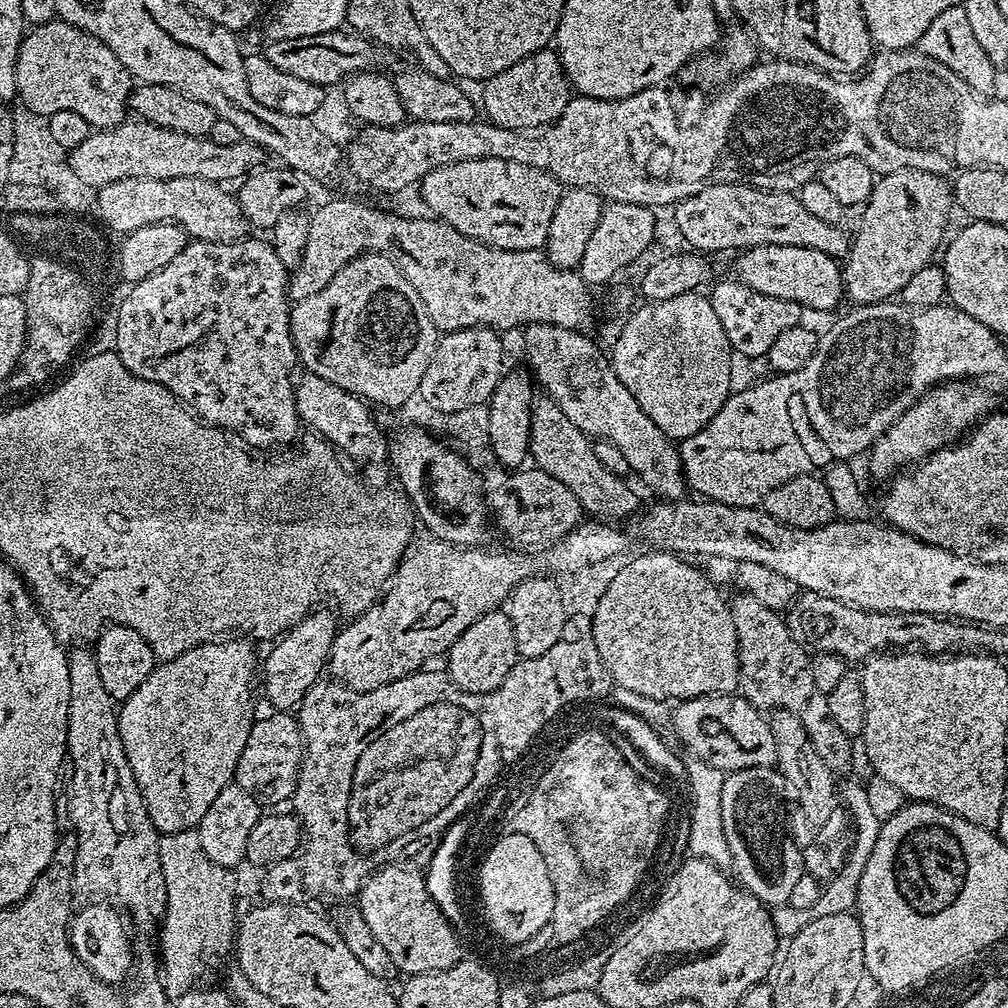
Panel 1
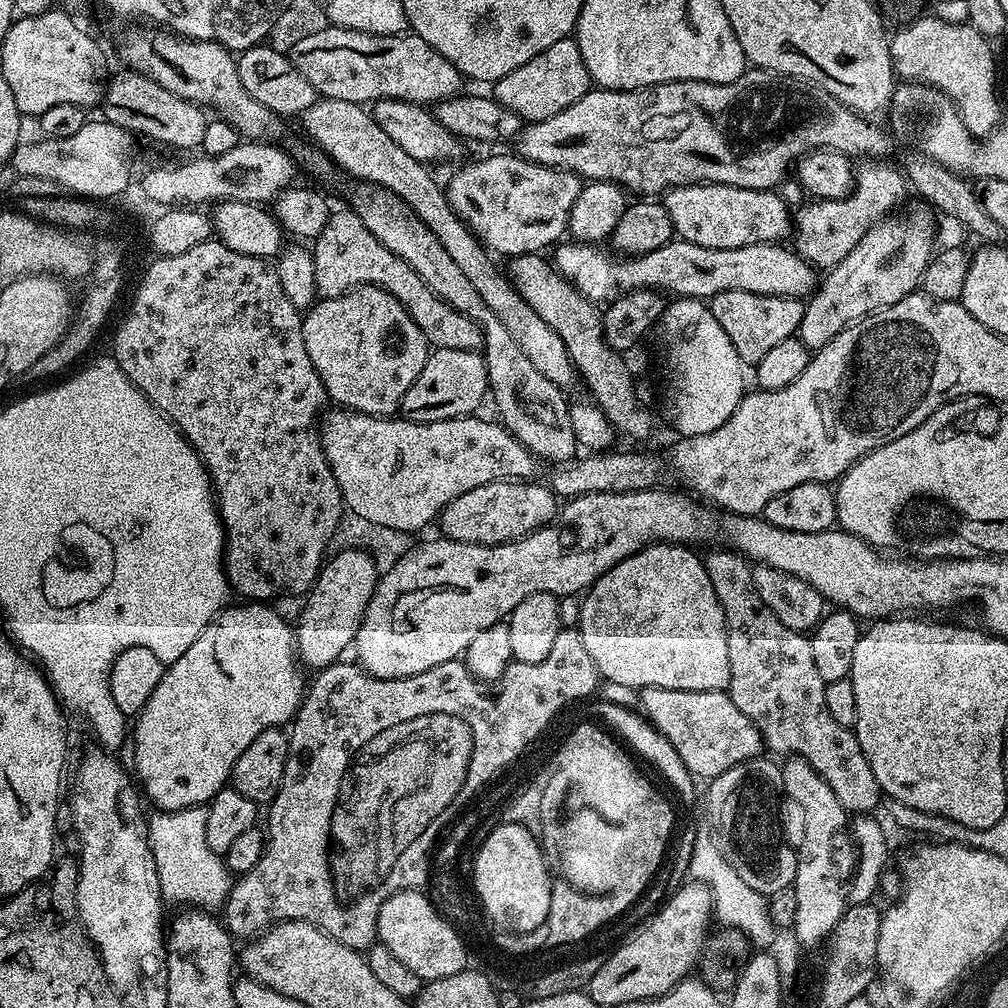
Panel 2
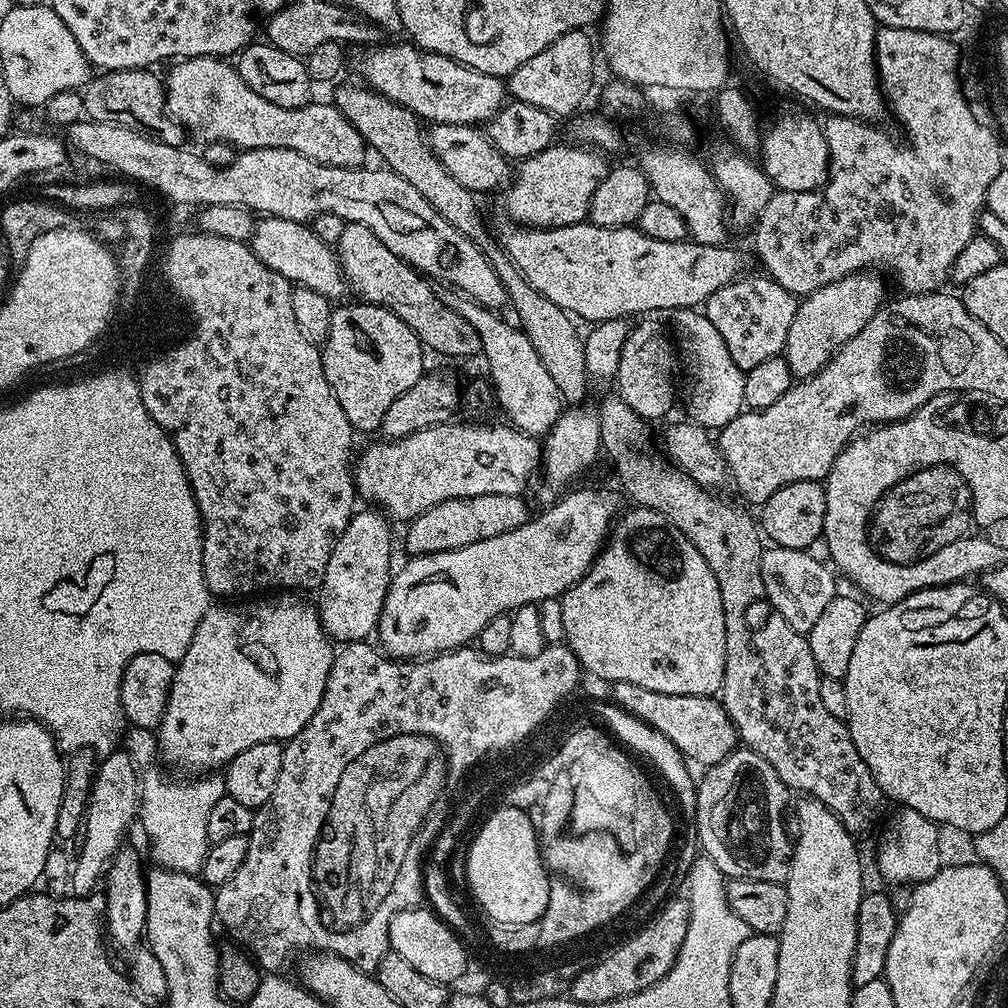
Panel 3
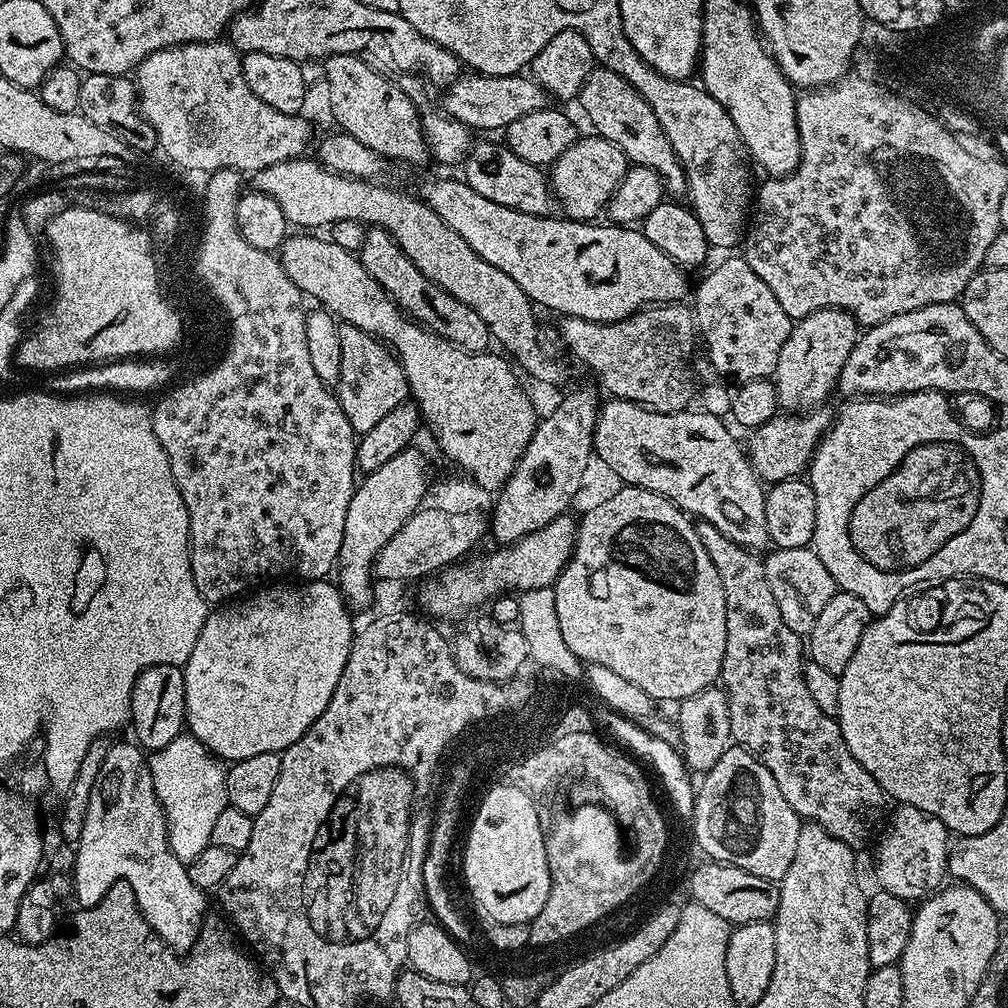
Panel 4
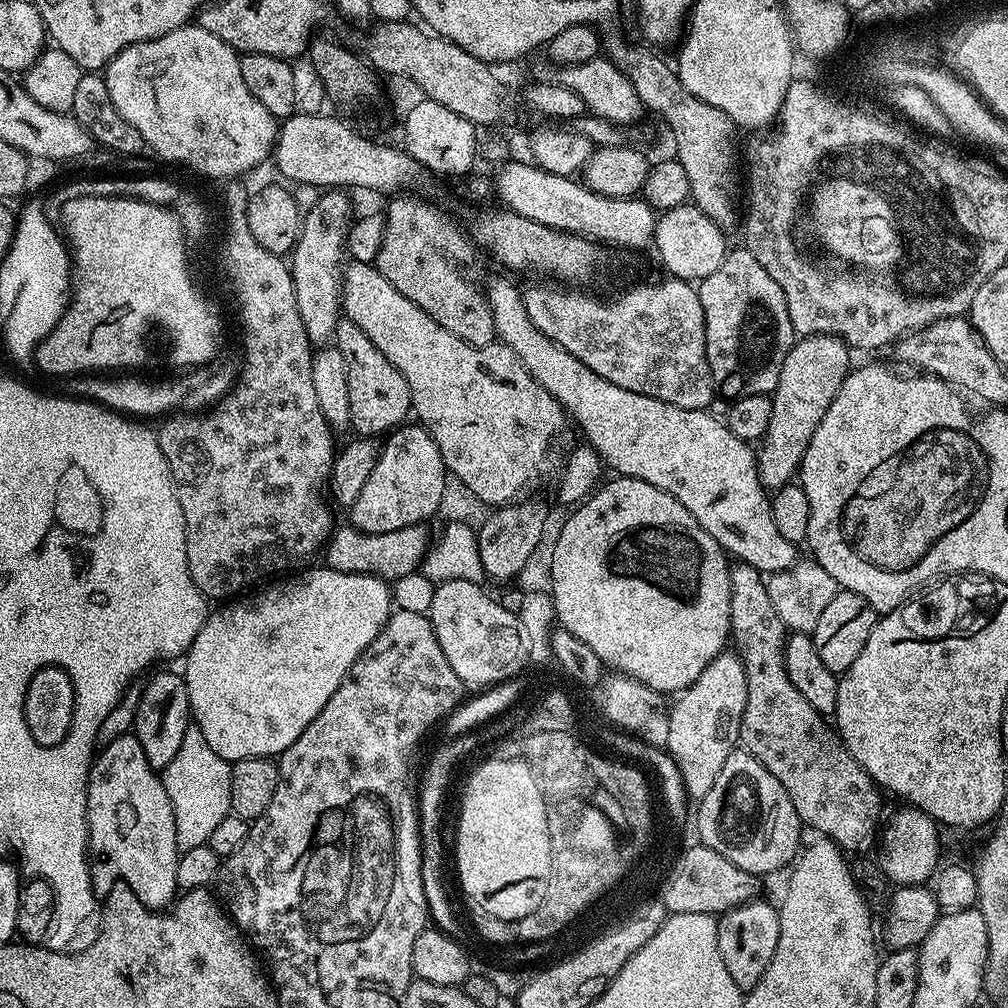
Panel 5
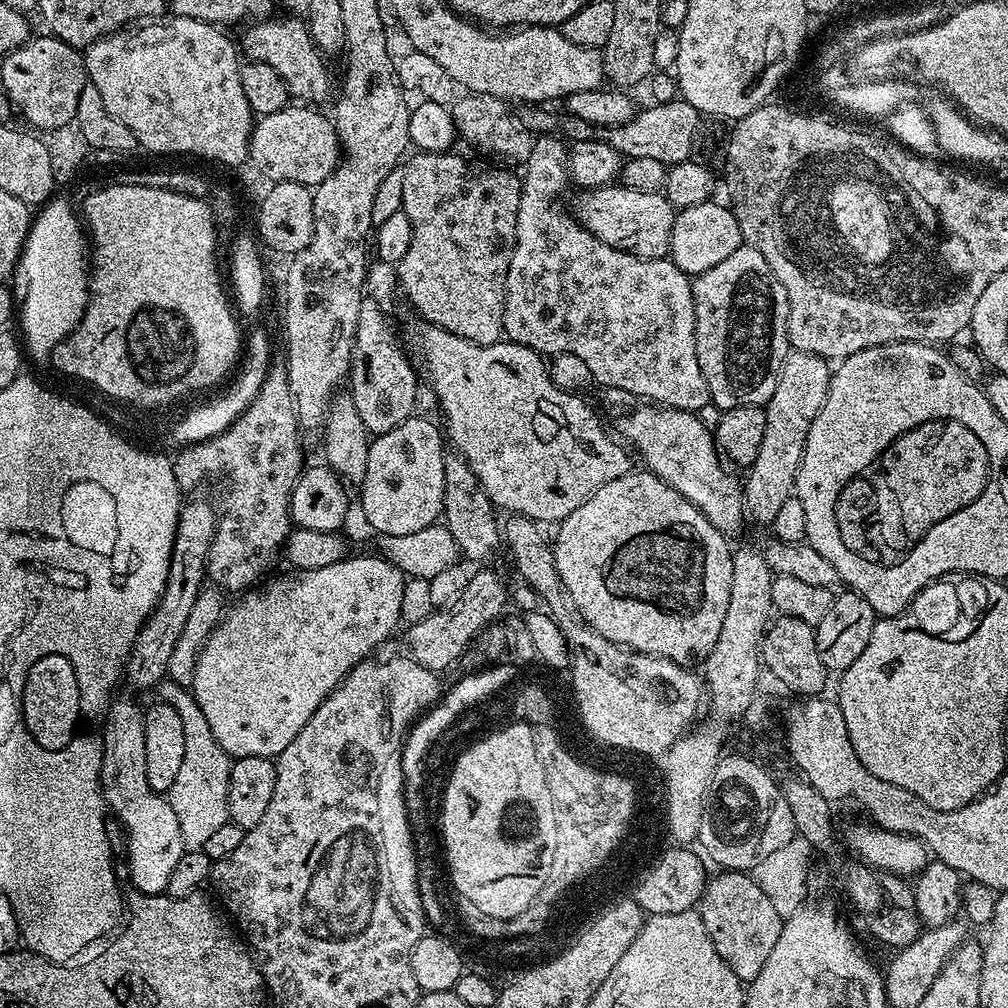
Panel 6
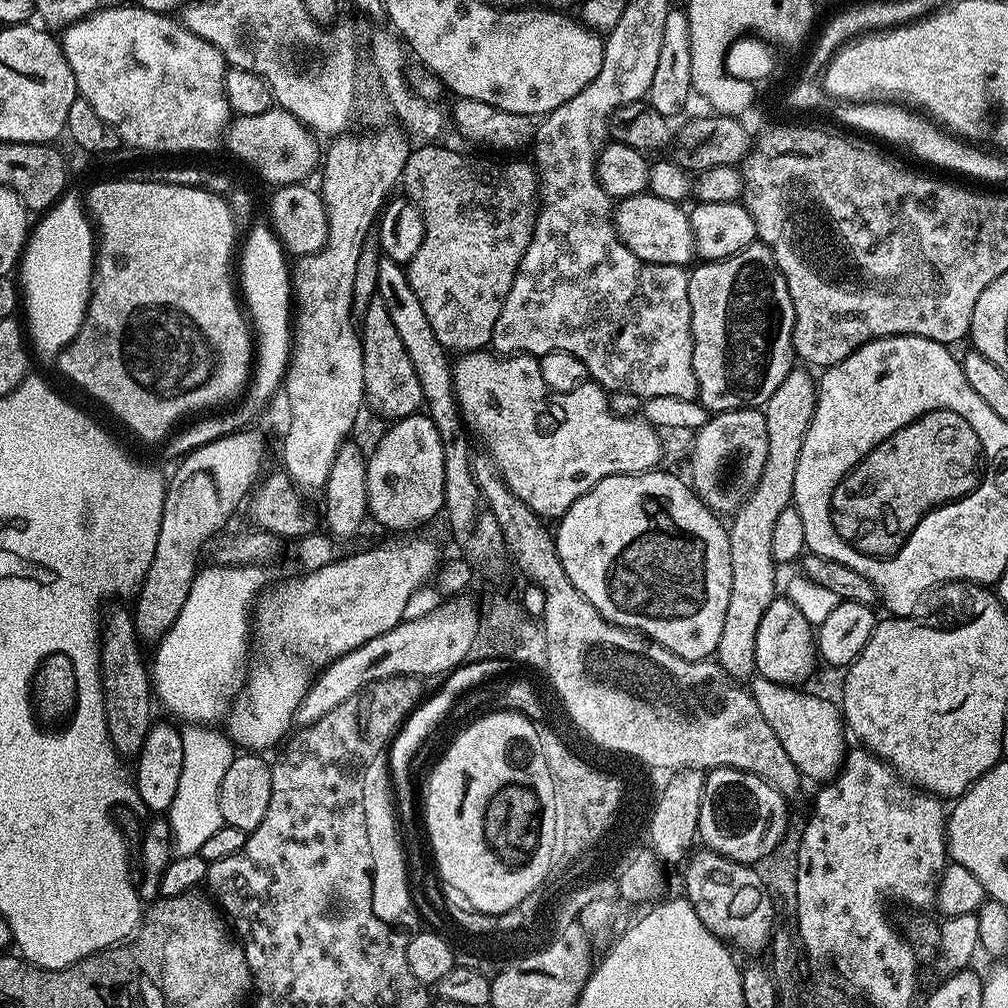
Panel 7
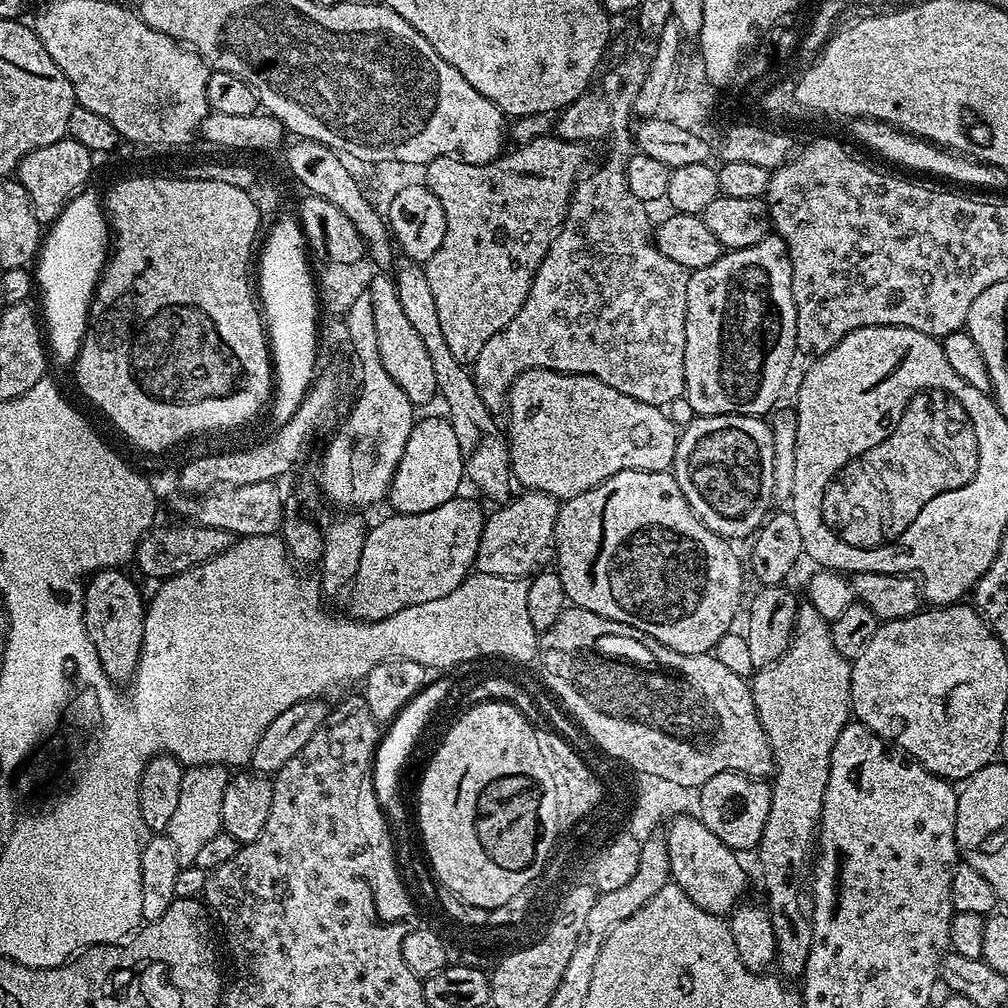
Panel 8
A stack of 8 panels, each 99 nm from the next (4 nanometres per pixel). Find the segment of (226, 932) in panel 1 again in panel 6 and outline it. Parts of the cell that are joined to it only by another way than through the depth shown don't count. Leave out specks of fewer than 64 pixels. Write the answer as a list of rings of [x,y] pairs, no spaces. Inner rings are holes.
[[[171,678],[163,681],[163,688],[163,699],[178,710],[182,718],[182,730],[186,733],[186,754],[182,757],[178,778],[174,778],[170,799],[174,814],[178,814],[178,826],[182,826],[185,849],[200,850],[223,824],[229,823],[228,791],[234,760],[226,754],[226,750],[222,750],[222,746],[218,746],[214,730],[210,730],[210,722],[206,722],[206,714],[202,714],[191,691]]]

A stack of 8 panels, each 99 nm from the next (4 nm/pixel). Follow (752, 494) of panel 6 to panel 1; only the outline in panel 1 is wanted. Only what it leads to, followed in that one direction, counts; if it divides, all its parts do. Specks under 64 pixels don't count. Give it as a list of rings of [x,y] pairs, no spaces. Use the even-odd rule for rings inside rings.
[[[898,170],[885,172],[872,187],[868,203],[863,205],[864,217],[860,220],[860,229],[856,232],[856,240],[851,241],[848,254],[842,264],[842,292],[853,301],[853,305],[882,304],[899,297],[902,286],[918,274],[926,265],[933,263],[932,256],[941,251],[945,243],[944,231],[948,228],[948,215],[954,212],[954,188],[948,184],[943,175],[926,170]]]

